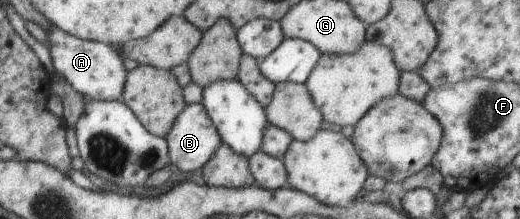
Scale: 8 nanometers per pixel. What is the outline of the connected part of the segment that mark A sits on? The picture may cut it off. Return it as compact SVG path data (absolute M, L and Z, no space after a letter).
M52 25L44 31L49 40L49 51L56 73L64 76L76 91L90 100L122 100L128 72L122 63L123 52L110 44L83 40Z

